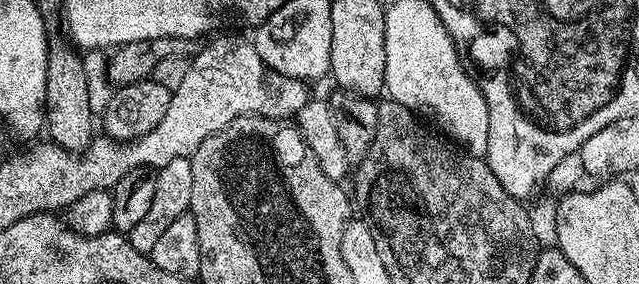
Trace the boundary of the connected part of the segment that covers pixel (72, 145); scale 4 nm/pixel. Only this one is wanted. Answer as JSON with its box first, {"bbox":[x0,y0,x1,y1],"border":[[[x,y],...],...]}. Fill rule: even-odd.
{"bbox":[45,42,95,154],"border":[[[53,42],[49,46],[47,90],[45,91],[47,136],[49,132],[48,139],[52,143],[59,145],[61,148],[66,148],[68,152],[81,154],[89,147],[94,138],[93,121],[95,121],[95,115],[88,106],[82,57],[68,43],[65,44]]]}

